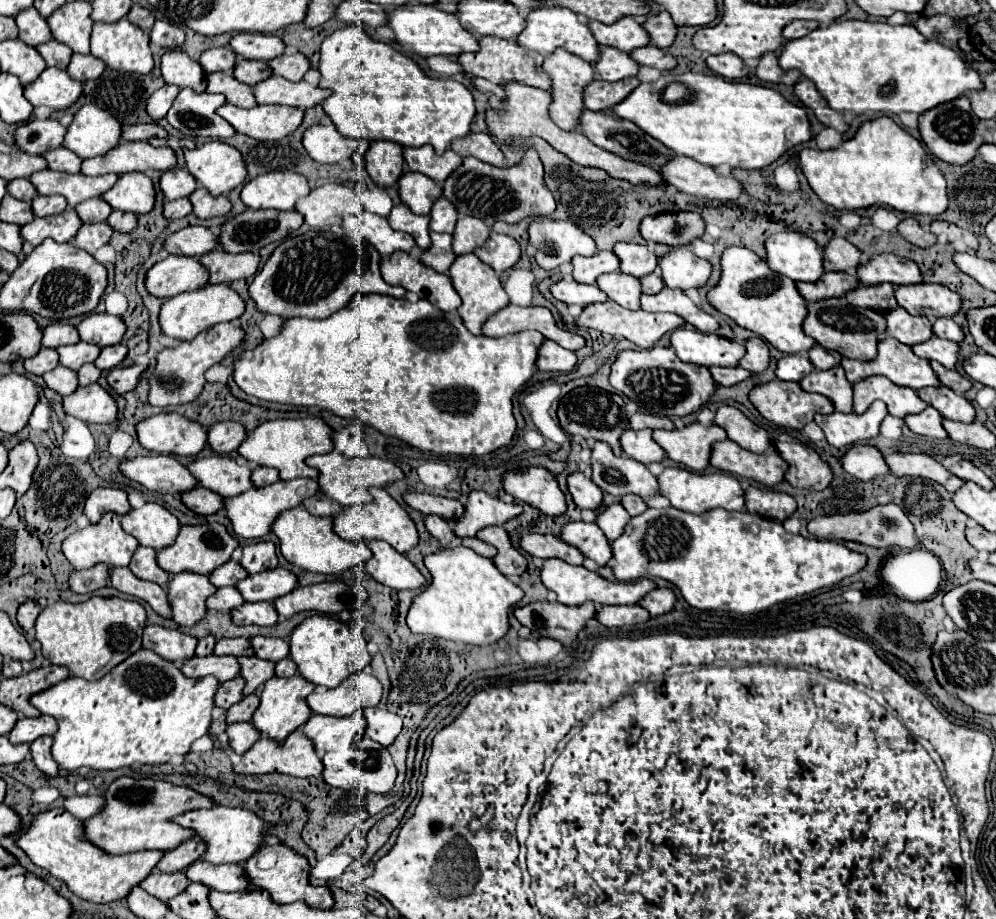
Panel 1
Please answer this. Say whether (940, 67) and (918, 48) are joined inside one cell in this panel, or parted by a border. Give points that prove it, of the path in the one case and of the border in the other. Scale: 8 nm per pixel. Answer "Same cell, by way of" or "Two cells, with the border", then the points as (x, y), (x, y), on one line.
Same cell, by way of (925, 63)

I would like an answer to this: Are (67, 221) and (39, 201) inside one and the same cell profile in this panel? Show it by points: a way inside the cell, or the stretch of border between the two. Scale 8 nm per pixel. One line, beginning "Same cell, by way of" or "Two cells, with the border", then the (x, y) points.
Two cells, with the border (35, 217), (45, 218), (46, 216), (51, 216), (54, 214), (61, 214), (62, 212), (64, 212), (64, 210), (66, 210), (67, 207)

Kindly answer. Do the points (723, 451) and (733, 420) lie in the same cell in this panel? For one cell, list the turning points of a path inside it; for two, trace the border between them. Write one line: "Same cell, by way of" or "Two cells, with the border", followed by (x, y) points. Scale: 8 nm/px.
Two cells, with the border (727, 439), (733, 440), (744, 450), (749, 450), (756, 454), (763, 454), (772, 446)

